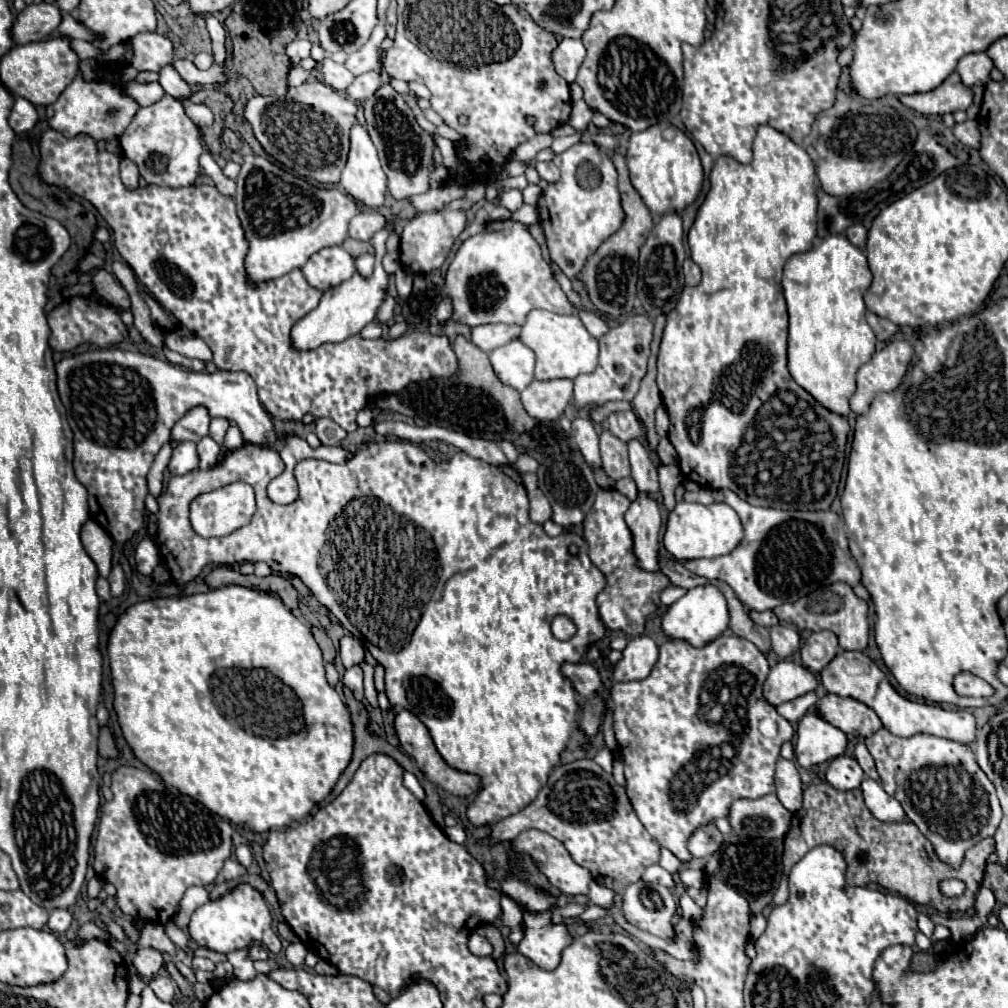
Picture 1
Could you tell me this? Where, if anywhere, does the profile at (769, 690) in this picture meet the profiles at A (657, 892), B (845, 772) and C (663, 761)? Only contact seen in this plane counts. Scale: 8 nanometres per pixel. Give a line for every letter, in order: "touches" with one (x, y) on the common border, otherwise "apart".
A: apart
B: apart
C: touches (762, 690)

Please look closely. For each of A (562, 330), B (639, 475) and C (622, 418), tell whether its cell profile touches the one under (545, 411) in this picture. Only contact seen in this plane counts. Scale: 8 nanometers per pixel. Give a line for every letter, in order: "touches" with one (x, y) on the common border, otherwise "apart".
A: touches (553, 379)
B: apart
C: apart

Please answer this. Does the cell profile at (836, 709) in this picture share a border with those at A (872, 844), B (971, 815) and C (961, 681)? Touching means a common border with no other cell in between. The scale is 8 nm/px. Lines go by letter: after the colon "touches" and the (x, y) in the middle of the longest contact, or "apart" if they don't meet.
A: apart
B: touches (874, 733)
C: apart

